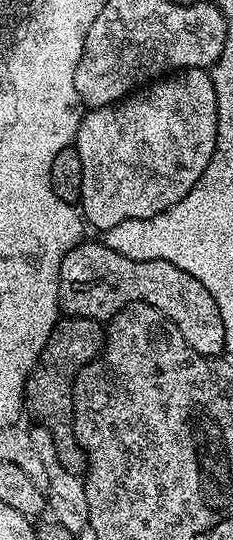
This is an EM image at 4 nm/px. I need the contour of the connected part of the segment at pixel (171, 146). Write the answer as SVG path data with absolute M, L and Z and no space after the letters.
M185 68L168 75L166 78L156 79L146 86L126 95L122 100L106 104L100 108L92 108L82 113L79 129L75 135L73 146L81 158L81 215L88 225L91 224L98 230L106 230L117 226L117 222L125 222L133 218L153 218L153 214L161 214L169 206L181 202L189 190L205 174L205 166L209 166L209 158L213 158L213 150L217 142L217 94L211 81L211 73L206 68Z

